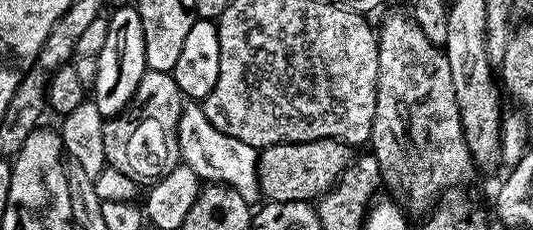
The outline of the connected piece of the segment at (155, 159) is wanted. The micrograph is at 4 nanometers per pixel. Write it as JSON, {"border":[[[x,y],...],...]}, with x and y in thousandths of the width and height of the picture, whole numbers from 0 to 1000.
{"border":[[[276,300],[235,474],[195,522],[201,722],[272,796],[287,796],[328,735],[338,713],[334,517],[343,452],[345,426],[325,317]]]}

